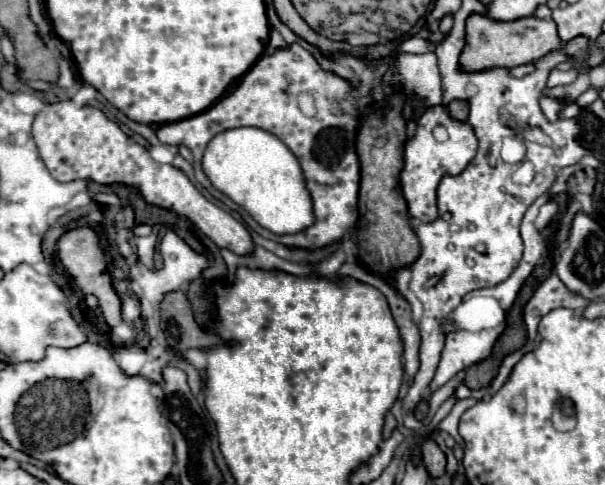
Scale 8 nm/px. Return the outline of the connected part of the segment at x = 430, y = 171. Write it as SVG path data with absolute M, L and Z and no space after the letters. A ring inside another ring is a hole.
M432 106L432 110L424 110L424 114L418 118L418 130L412 140L406 142L404 148L404 170L400 174L402 192L408 202L408 214L420 222L434 222L438 220L436 210L436 188L444 174L460 174L470 160L474 158L478 148L478 140L474 134L474 128L468 122L460 122L450 116L448 106ZM436 126L444 126L448 130L446 142L436 142L432 136L432 130Z

